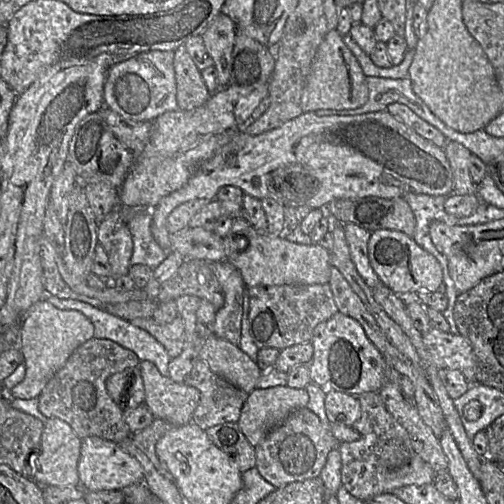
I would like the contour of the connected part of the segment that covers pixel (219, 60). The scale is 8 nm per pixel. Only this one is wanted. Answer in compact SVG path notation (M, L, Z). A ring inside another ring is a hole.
M221 13L202 34L206 50L214 61L221 86L229 84L227 63L234 48L236 31L236 22L229 15Z

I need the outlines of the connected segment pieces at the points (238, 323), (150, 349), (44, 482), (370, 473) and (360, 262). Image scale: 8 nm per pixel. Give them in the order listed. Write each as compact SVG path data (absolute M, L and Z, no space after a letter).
M229 262L212 268L224 293L225 303L216 311L213 334L238 345L242 335L242 319L249 309L247 286L240 271Z
M47 295L45 298L50 304L58 309L76 310L81 312L93 323L94 338L108 339L128 350L131 350L141 361L149 361L153 363L163 376L168 377L168 367L172 359L168 355L164 346L147 331L134 326L130 321L124 320L107 312L105 309L94 307L86 302L73 299L63 299L52 295Z
M47 418L37 451L29 455L32 478L40 486L80 487L78 462L81 442L71 426L57 418Z
M370 391L370 392L364 392L357 396L359 404L360 404L360 417L358 420L354 422L354 424L351 426L354 430L356 430L359 433L359 438L353 442L343 442L339 443L337 446L337 449L341 455L341 484L342 487L344 487L352 496L356 497L357 499L360 499L362 501L367 501L368 499L379 495L383 493L392 493L394 489L408 486L408 485L427 485L433 483L433 480L435 476L437 475L435 471L432 469L432 467L425 462L414 450L411 437L408 433L408 431L400 424L398 423L393 416L389 413L387 410L379 391Z
M353 223L343 224L343 230L351 259L358 274L371 289L376 285L381 284L378 276L372 269L368 258L368 241L371 232Z

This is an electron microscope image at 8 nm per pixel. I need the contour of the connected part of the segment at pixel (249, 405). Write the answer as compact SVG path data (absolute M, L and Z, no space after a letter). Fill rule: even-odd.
M256 388L248 394L237 424L249 443L256 447L290 412L306 407L308 401L305 388Z

